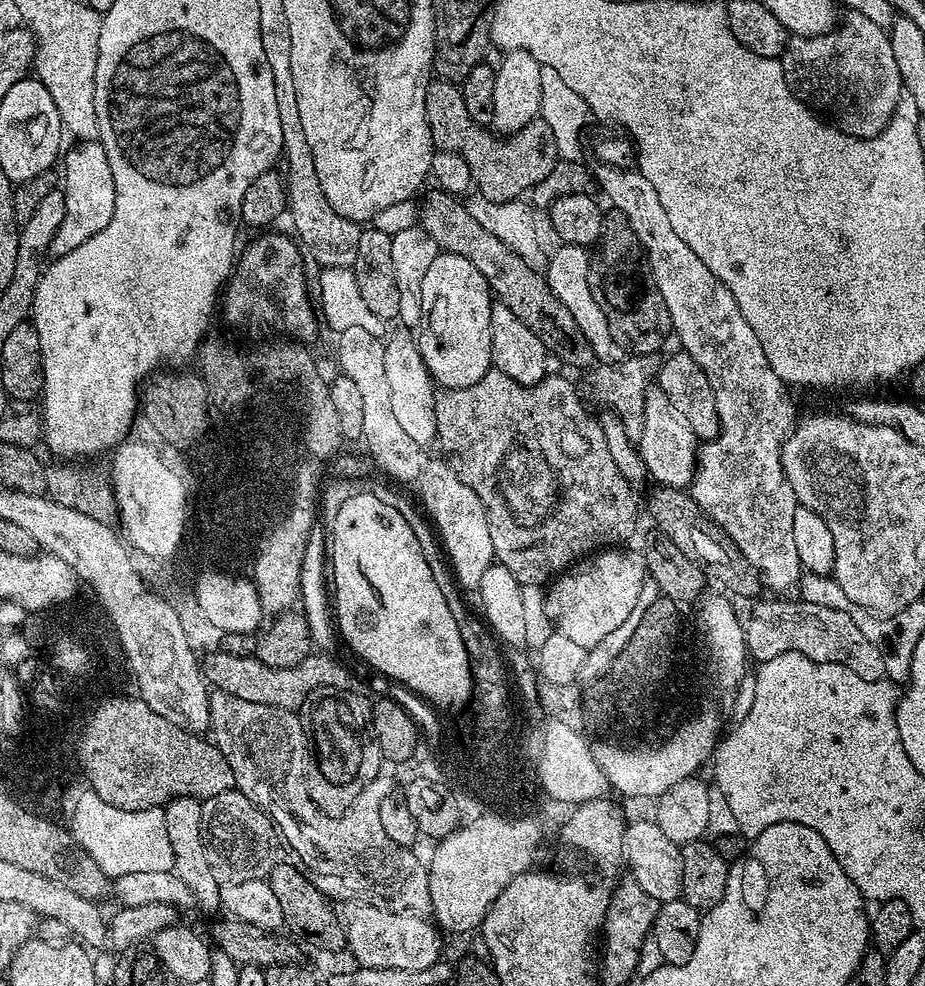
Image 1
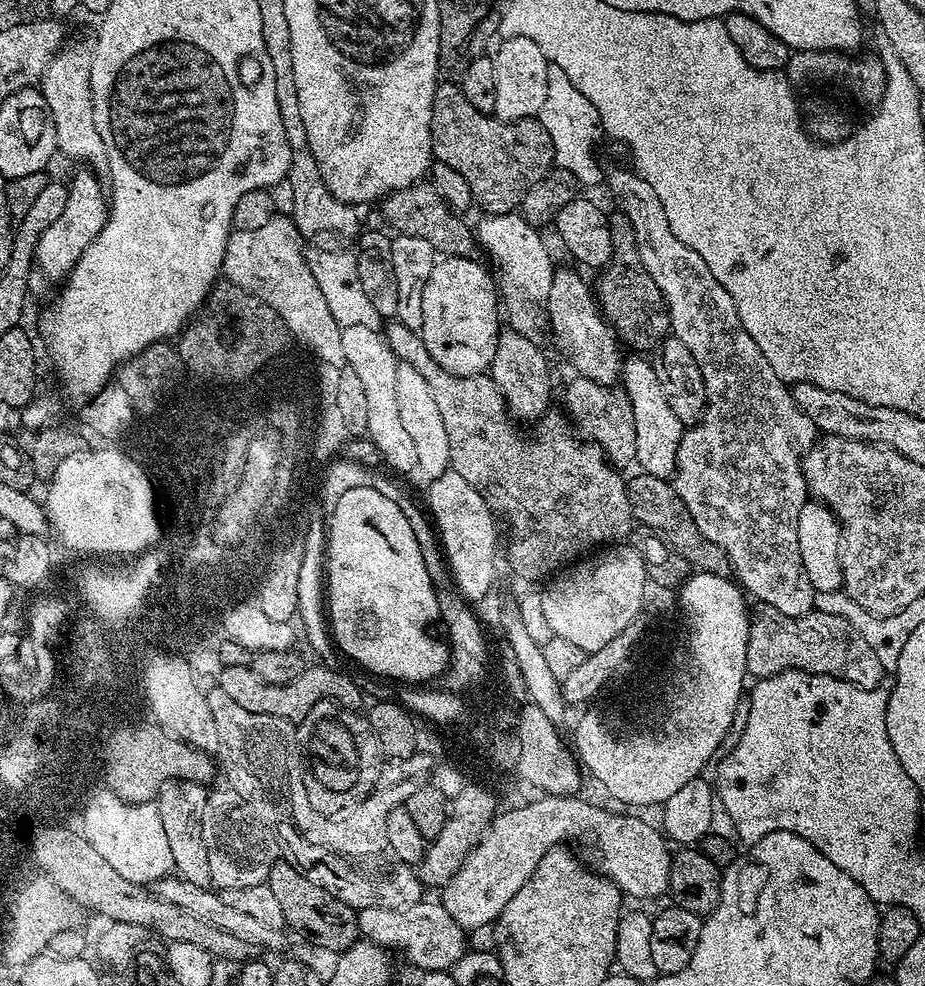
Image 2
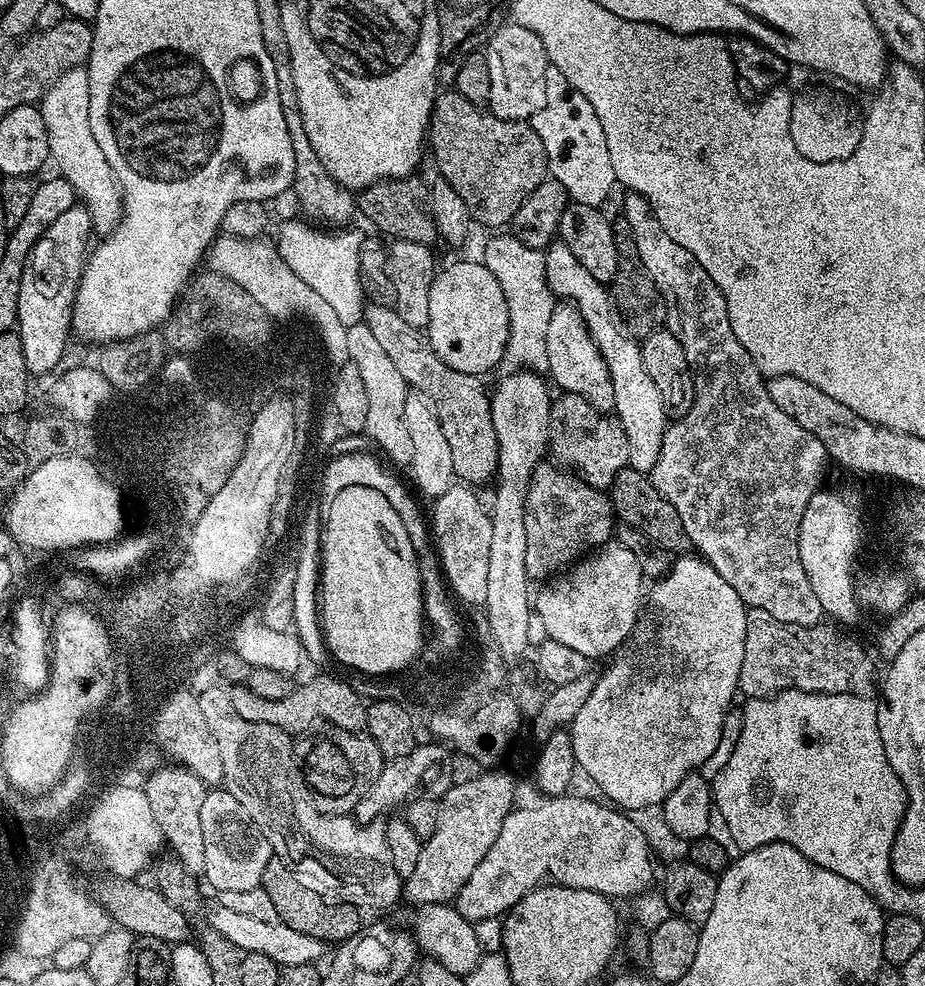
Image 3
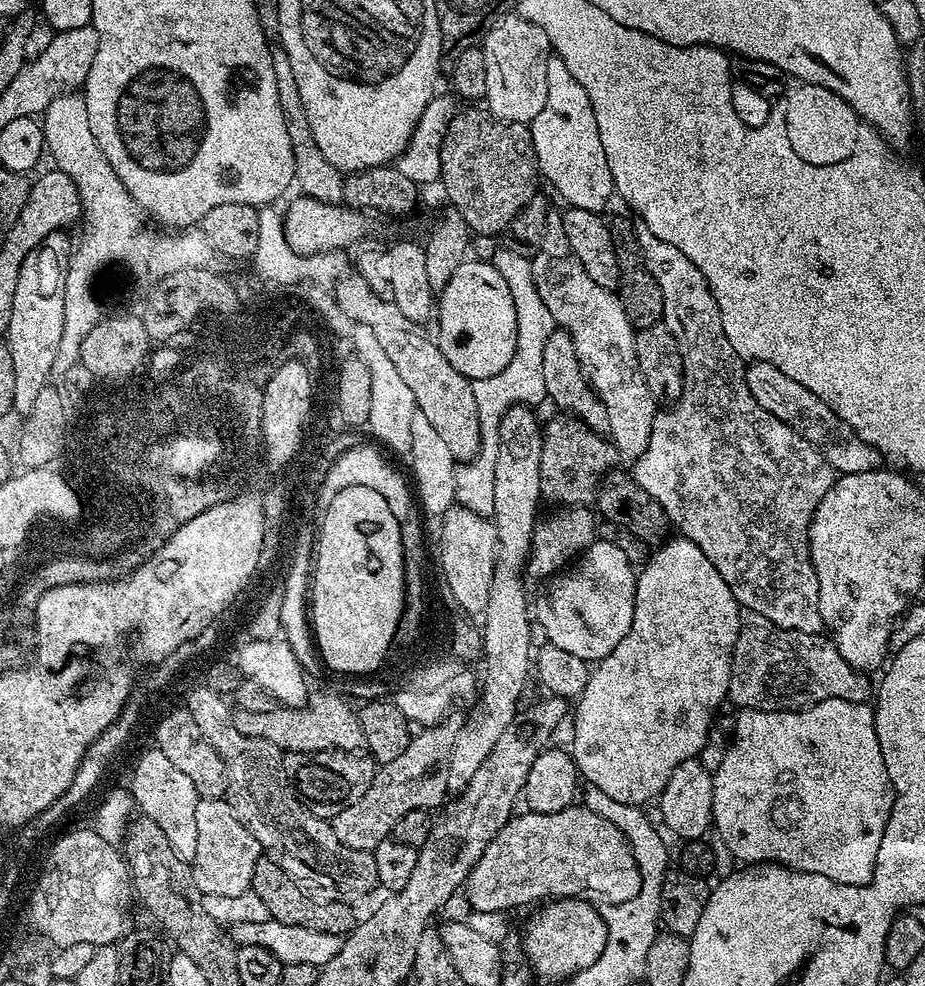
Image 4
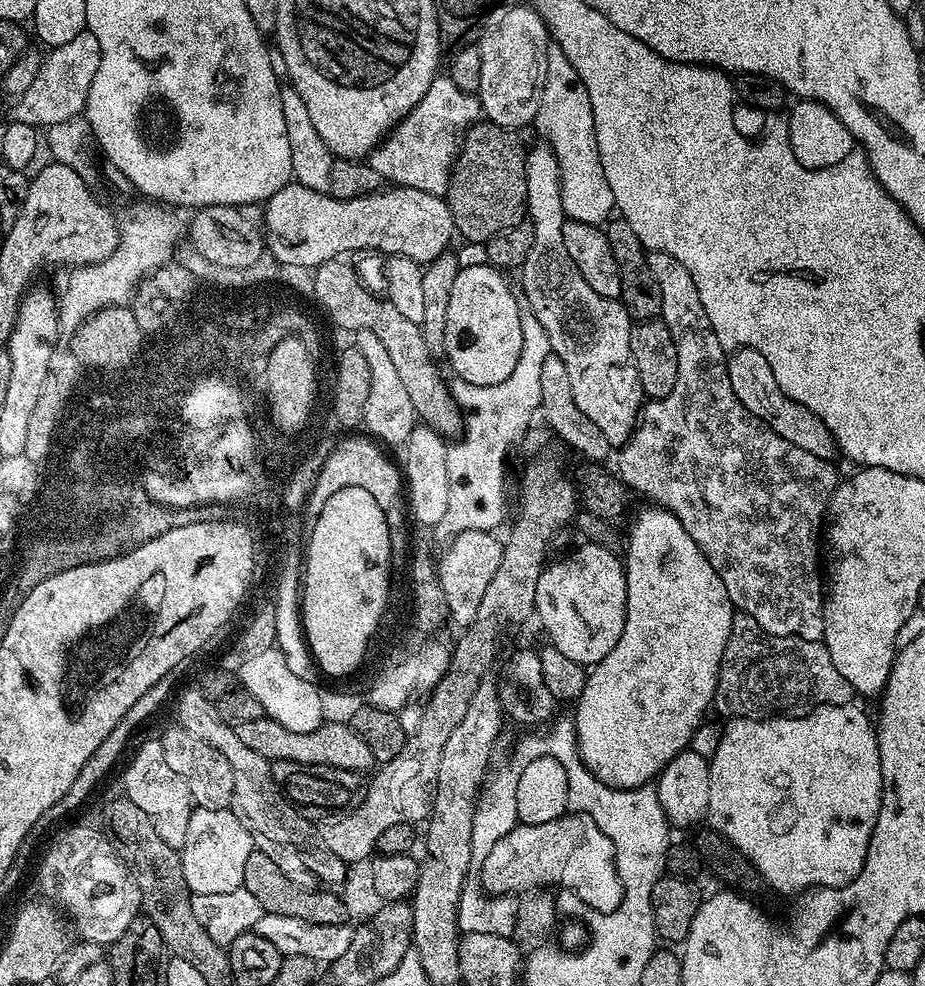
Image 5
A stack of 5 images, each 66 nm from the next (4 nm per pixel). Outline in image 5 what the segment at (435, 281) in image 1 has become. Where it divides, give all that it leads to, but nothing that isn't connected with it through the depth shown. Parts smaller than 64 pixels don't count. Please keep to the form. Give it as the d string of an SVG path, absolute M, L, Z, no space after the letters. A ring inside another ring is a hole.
M481 262L482 264L472 264L469 268L466 266L461 267L457 274L457 277L454 280L454 286L451 287L450 293L450 306L447 307L446 315L446 328L445 328L445 346L444 346L444 356L446 360L449 360L452 363L453 368L456 370L455 375L462 379L471 380L476 386L482 384L492 384L492 380L496 383L502 383L509 374L514 371L514 368L518 362L519 354L522 352L522 304L518 299L516 301L516 296L512 293L512 288L510 285L504 281L505 273L503 271L497 270L492 264L488 262Z

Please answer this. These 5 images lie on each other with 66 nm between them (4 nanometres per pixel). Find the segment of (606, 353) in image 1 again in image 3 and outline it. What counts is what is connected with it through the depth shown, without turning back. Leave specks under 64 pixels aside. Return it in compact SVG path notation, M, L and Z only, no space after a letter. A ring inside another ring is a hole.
M567 302L555 305L550 314L550 324L546 333L546 369L547 375L552 375L551 383L560 387L561 393L573 392L586 398L589 406L605 414L613 411L614 388L610 382L610 374L594 338L586 330L578 310Z

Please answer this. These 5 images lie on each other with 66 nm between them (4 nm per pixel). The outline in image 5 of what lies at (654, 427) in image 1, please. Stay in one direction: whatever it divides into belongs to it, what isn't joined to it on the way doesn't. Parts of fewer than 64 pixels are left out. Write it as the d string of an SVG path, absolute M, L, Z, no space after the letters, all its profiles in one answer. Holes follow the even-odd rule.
M540 142L537 148L529 147L526 152L526 194L528 206L527 219L533 228L533 244L526 254L520 269L520 280L524 283L523 299L528 299L527 307L542 324L551 346L551 355L566 366L566 374L570 377L570 394L574 394L574 402L578 408L602 430L606 442L610 446L619 446L628 441L632 431L640 419L640 409L646 397L638 370L630 354L630 334L633 319L619 300L602 298L591 286L586 286L586 278L578 274L578 266L566 254L566 242L562 242L562 226L566 215L563 210L562 190L560 189L559 164L555 154L547 143Z

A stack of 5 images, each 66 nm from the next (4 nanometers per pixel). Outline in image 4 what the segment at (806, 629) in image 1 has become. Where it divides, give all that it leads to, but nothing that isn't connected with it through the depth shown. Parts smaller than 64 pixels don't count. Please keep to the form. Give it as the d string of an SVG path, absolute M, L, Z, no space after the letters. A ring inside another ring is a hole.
M745 608L741 611L727 694L727 699L733 700L737 709L757 708L763 712L778 712L806 708L830 698L862 704L874 692L873 685L868 685L864 676L867 675L861 669L851 668L846 658L838 654L827 635L786 630L774 626L762 618L762 614L754 614L754 610Z

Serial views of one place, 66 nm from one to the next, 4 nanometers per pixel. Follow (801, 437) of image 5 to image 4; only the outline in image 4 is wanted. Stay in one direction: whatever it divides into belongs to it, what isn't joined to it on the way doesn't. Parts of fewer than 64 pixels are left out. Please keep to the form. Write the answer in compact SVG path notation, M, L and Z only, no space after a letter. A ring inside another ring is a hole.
M752 360L745 367L744 381L758 406L762 410L770 410L774 418L786 422L806 442L810 442L830 462L830 466L840 474L846 472L870 472L877 467L882 460L881 453L871 448L865 440L860 439L856 432L826 402L822 402L813 392L802 386L800 382L794 382L794 378L786 378L778 366L774 366L765 360Z

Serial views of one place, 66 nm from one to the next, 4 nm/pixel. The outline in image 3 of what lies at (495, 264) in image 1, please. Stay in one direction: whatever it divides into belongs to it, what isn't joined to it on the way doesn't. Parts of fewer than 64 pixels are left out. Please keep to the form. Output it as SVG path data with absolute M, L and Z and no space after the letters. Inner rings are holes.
M413 174L404 177L403 180L379 180L359 189L355 202L359 215L364 215L369 221L364 220L372 228L376 227L377 229L373 229L377 233L392 240L409 240L432 246L437 243L438 235L430 207L429 185L423 184L418 177L419 175Z

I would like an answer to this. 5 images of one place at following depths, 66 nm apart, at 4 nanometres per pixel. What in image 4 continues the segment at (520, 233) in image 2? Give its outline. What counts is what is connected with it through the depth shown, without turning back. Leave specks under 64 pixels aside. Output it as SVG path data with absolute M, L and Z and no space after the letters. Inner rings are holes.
M500 250L492 257L492 263L510 289L517 317L518 336L515 338L515 354L501 374L471 381L475 406L478 408L479 430L488 428L488 432L480 432L480 451L476 456L471 461L459 463L456 467L456 476L468 476L468 480L464 480L464 488L468 488L468 492L472 492L476 484L480 484L480 480L476 480L476 468L480 468L480 464L488 464L488 484L494 484L497 430L504 411L517 406L537 406L536 404L545 401L547 392L543 381L542 354L545 353L550 334L556 330L552 315L539 297L537 287L534 286L531 259L527 255L516 256L508 250Z

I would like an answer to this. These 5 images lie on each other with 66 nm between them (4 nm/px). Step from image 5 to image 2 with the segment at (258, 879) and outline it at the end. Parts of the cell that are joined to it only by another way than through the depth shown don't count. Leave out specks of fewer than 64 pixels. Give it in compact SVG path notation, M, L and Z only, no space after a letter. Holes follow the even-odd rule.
M278 858L270 870L267 881L270 891L282 909L285 925L293 928L304 940L309 940L316 948L325 948L331 954L339 954L361 939L360 927L356 921L357 909L346 902L334 898L322 886L314 886L310 878L289 864L287 859Z

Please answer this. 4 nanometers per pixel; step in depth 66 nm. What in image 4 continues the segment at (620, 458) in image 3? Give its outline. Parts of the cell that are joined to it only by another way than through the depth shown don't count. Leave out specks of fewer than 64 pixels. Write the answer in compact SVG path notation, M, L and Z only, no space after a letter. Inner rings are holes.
M556 414L542 428L540 494L545 501L557 500L560 506L588 506L596 499L596 490L604 473L617 467L618 453L611 439L590 434L583 420L571 414Z

